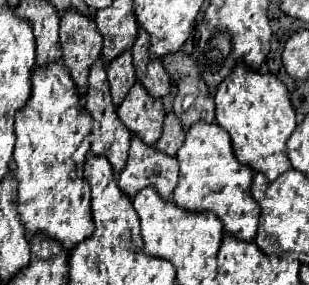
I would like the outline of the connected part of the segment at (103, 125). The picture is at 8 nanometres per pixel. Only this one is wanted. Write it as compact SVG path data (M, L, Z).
M98 59L94 65L92 65L92 71L90 71L90 77L88 77L88 93L86 93L86 99L84 99L84 107L88 109L88 113L92 115L94 123L92 123L92 147L90 151L94 155L102 155L110 161L112 169L114 169L114 175L122 173L122 169L126 167L126 159L128 159L128 147L130 147L130 131L122 125L122 121L118 121L118 115L116 115L116 107L112 103L112 97L110 97L110 87L108 87L108 79L106 79L106 67L102 63L102 59Z

